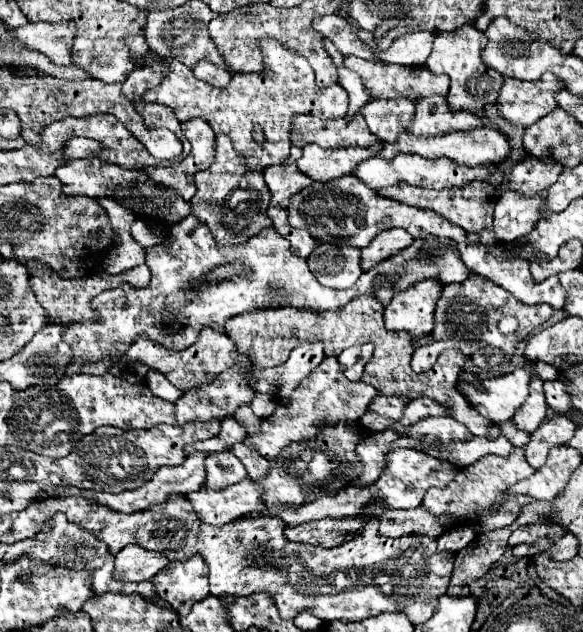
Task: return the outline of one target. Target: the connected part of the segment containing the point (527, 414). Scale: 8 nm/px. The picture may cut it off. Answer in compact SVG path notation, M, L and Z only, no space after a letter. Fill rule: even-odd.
M532 374L530 380L530 396L526 400L526 404L514 414L514 424L518 424L518 428L526 428L526 432L534 432L538 428L538 424L542 424L544 416L546 416L546 398L544 398L544 388L542 388L544 380L538 378L536 374Z

